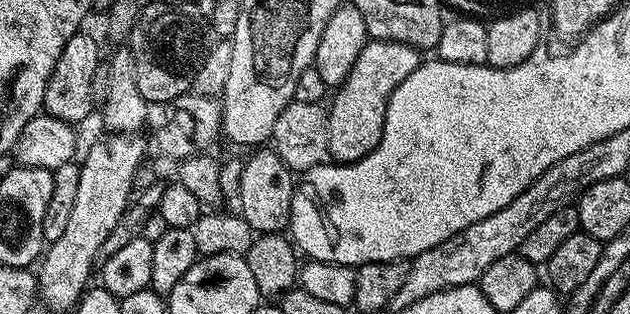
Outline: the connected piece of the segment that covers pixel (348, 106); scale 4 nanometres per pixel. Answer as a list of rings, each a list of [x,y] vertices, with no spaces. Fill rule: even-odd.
[[[369,40],[362,47],[362,55],[354,59],[354,67],[350,67],[350,75],[335,90],[331,98],[332,106],[327,106],[328,115],[328,155],[333,162],[351,163],[360,161],[370,155],[378,147],[384,134],[386,123],[386,107],[390,103],[390,95],[422,63],[421,50],[412,45],[397,41]]]

